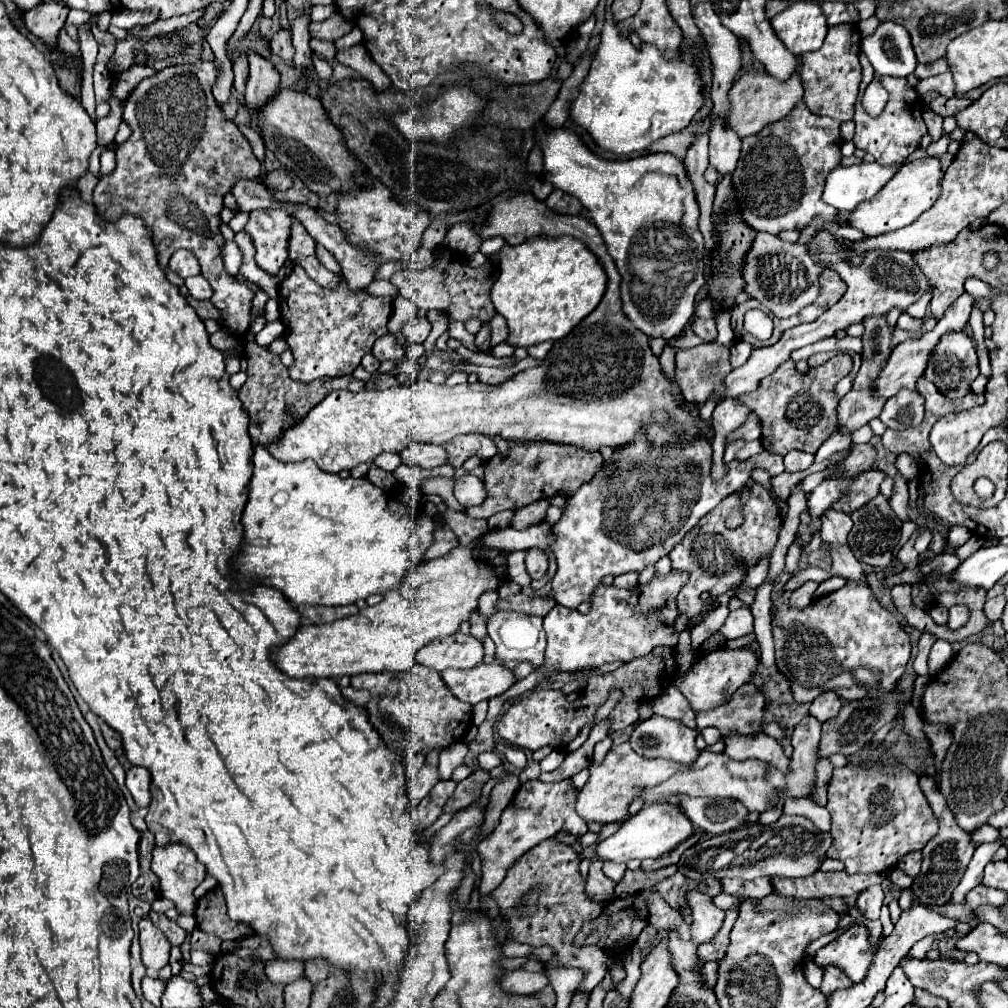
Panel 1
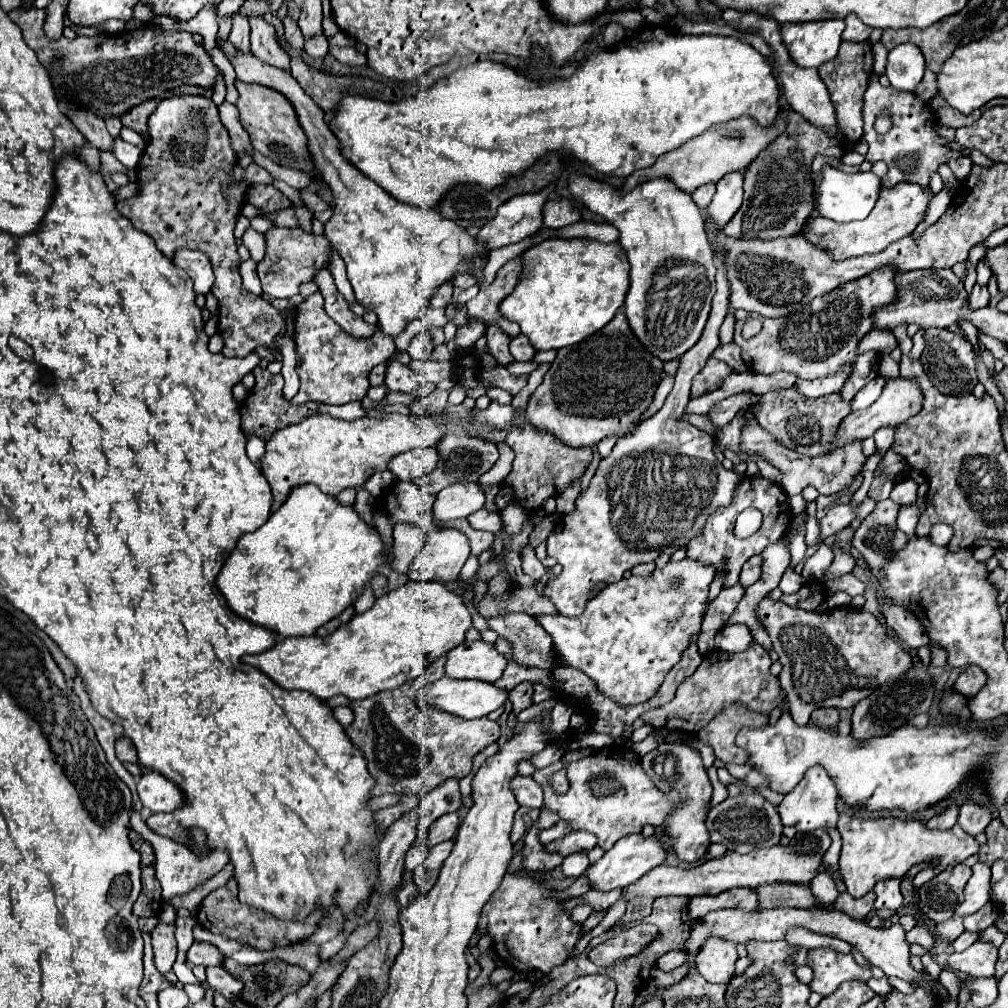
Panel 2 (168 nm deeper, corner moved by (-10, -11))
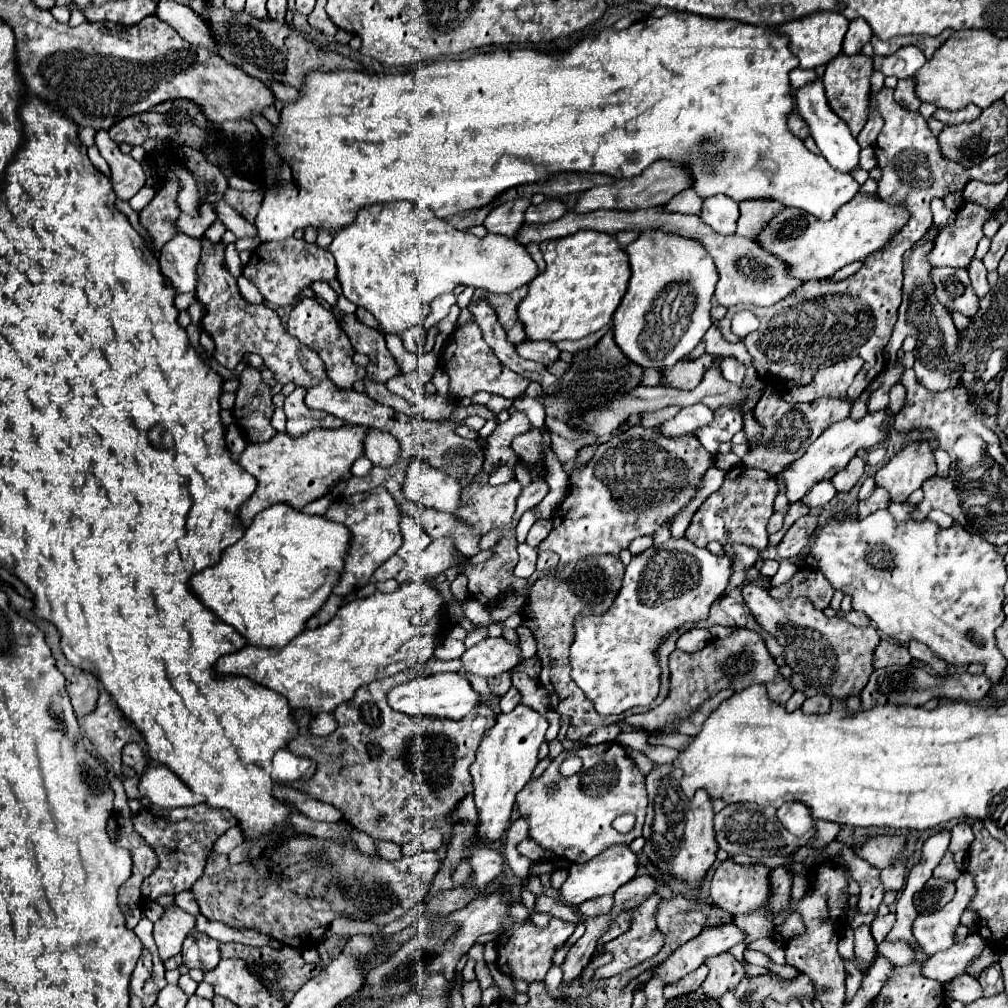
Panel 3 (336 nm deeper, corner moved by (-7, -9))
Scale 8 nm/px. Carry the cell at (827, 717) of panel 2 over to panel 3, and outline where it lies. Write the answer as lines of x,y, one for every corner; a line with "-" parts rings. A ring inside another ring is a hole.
815,695
811,699
805,699
801,711
805,711
807,715
821,715
825,711
831,709
831,699
827,695

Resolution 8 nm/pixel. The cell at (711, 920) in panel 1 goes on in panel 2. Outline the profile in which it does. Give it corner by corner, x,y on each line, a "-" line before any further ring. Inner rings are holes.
706,941
704,949
696,955
696,969
710,983
730,983
736,971
736,947
728,941

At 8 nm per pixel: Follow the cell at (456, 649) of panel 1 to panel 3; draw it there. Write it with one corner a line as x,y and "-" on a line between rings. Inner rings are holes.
487,637
461,655
463,671
479,677
495,677
519,663
519,647
503,637

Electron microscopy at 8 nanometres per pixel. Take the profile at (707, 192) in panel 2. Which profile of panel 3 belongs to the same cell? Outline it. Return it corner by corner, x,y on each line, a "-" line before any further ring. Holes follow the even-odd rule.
691,187
691,189
685,189
679,195
675,195
675,199
671,199
665,205
665,209
669,213
699,213
701,211
701,205
703,205
703,199

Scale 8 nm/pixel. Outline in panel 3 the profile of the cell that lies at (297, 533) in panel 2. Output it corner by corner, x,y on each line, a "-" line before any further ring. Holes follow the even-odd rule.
279,503
261,511
243,539
223,551
215,567
193,575
191,589
205,607
233,625
251,645
285,647
305,631
307,619
333,593
347,553
349,529
343,523
293,511
289,503

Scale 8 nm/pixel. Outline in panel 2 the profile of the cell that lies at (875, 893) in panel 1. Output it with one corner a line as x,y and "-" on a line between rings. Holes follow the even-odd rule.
884,879
884,881
878,881
876,887
874,887
874,893
878,895
876,899
876,909
898,909
902,905
902,893
900,893
900,879

